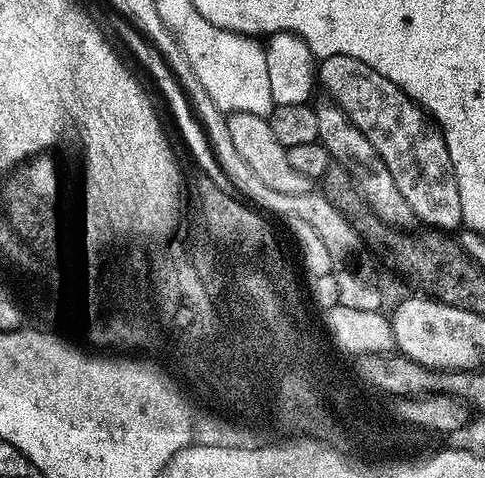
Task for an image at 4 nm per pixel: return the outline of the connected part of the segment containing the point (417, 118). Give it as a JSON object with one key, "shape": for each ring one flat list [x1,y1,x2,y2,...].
{"shape":[[326,56,320,61,319,64,319,84,330,92,332,103,336,104,338,108,349,115,351,121,359,131,371,142,371,146,375,146,375,150,383,158,383,162,387,166,387,170,391,170,391,178,395,178,395,186,399,186,399,194,403,194,403,198,407,198,407,206,411,206,411,210,415,213,418,221,423,225,427,225,433,230,453,230,449,228,461,228,463,224,463,202,459,202,459,186,457,179,453,173,453,163,451,162,451,154,445,145,445,136,442,134,441,129,437,127,436,123,427,115,424,108,420,104,413,101,410,96,403,90,399,90,399,86,395,86,395,82,387,82,387,78,383,78,383,74,379,74,371,66,367,66,363,62,359,62,359,58,347,58,346,56]]}

